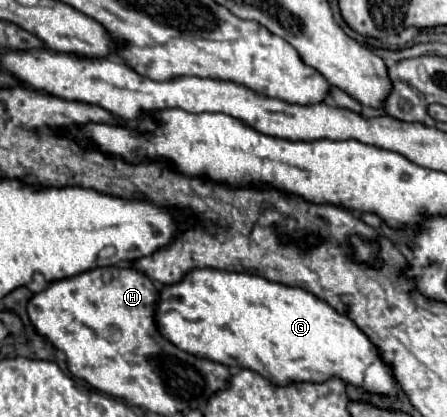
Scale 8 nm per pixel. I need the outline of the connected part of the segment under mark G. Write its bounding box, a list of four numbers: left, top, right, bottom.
[155,269,399,397]

